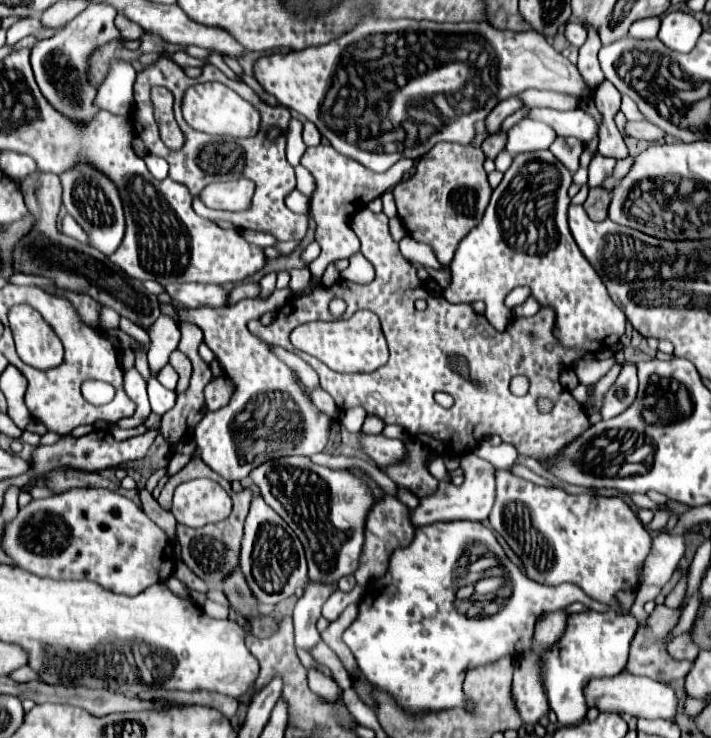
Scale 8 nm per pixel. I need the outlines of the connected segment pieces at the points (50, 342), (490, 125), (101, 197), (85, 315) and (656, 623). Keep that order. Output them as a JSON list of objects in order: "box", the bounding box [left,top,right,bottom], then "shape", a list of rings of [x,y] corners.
[{"box":[9,304,63,368],"shape":[[[25,304],[9,310],[9,328],[15,338],[17,354],[33,368],[53,368],[63,362],[63,346],[51,326]]]},{"box":[485,96,523,134],"shape":[[[511,96],[511,98],[507,98],[507,100],[501,100],[501,102],[493,108],[493,112],[489,114],[489,118],[485,120],[489,134],[493,134],[495,130],[499,130],[501,122],[503,122],[509,114],[513,114],[515,110],[519,110],[521,106],[523,106],[523,102],[521,102],[517,96]]]},{"box":[59,164,125,256],"shape":[[[77,164],[75,168],[59,174],[63,184],[63,206],[65,210],[81,224],[81,228],[87,232],[89,242],[93,248],[101,250],[103,254],[111,256],[123,236],[125,236],[125,216],[123,216],[123,204],[119,198],[119,190],[111,178],[107,178],[103,172],[99,172],[93,166]]]},{"box":[57,292,101,328],"shape":[[[57,292],[57,296],[65,296],[65,298],[69,298],[73,304],[77,304],[79,308],[79,314],[81,314],[81,318],[85,320],[85,322],[89,322],[91,326],[95,326],[95,328],[99,328],[99,312],[101,305],[93,300],[87,294],[75,294],[75,292]]]},{"box":[627,604,691,682],"shape":[[[663,604],[661,606],[655,606],[655,610],[649,614],[649,620],[645,626],[641,626],[631,642],[631,654],[629,654],[629,662],[627,662],[627,672],[631,674],[641,674],[641,676],[649,676],[649,678],[655,678],[655,680],[663,680],[663,682],[671,682],[671,680],[677,680],[677,678],[685,678],[691,670],[691,662],[687,660],[673,660],[667,652],[661,650],[661,644],[663,640],[667,638],[667,634],[675,628],[677,620],[681,616],[681,610],[669,610],[665,608]]]}]

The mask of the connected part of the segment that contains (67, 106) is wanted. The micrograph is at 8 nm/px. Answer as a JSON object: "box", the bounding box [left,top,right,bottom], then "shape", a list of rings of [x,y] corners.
{"box":[31,2,121,124],"shape":[[[93,2],[83,10],[83,14],[73,18],[71,24],[61,30],[61,34],[35,42],[31,50],[31,66],[35,72],[35,80],[47,102],[65,118],[77,124],[85,124],[99,114],[99,106],[95,104],[97,90],[89,76],[89,60],[99,46],[115,38],[121,38],[115,26],[115,8],[105,2]]]}

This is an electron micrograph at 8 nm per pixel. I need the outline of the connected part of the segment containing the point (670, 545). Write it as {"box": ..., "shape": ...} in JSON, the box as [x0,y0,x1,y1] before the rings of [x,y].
{"box":[641,534,685,586],"shape":[[[659,534],[657,538],[653,538],[653,548],[649,552],[649,558],[645,560],[641,584],[663,586],[665,582],[669,582],[683,556],[685,556],[685,536]]]}

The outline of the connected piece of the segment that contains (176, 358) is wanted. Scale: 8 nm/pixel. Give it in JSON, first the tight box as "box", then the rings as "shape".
{"box":[169,350,191,394],"shape":[[[175,350],[175,352],[171,354],[169,362],[171,362],[171,366],[179,372],[179,384],[177,384],[175,392],[177,392],[177,394],[183,394],[183,392],[189,388],[189,378],[191,378],[191,362],[189,362],[189,358],[187,358],[181,350]]]}

